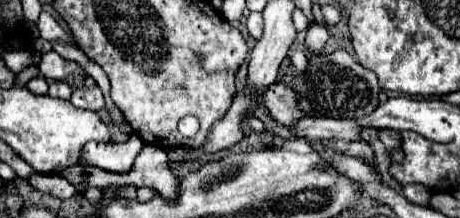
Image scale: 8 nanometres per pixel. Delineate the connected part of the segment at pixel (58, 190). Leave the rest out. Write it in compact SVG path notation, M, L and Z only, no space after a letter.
M33 173L33 175L27 177L27 181L37 191L49 193L49 195L53 195L57 199L69 199L69 197L77 195L77 189L67 179L63 179L59 175L39 175L39 173Z

